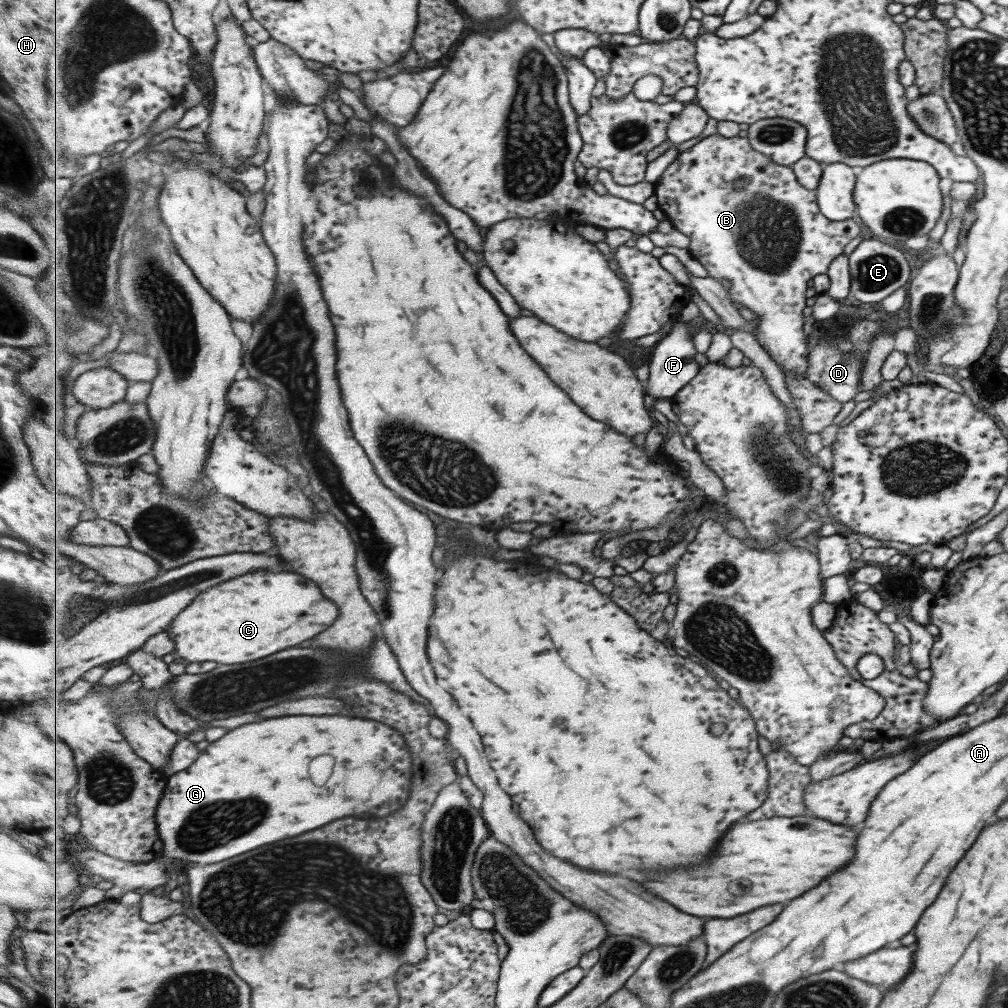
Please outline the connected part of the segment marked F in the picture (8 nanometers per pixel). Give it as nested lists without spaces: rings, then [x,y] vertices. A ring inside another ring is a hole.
[[[674,321],[672,329],[655,344],[656,349],[653,352],[649,362],[649,378],[646,391],[652,397],[668,398],[671,400],[685,386],[689,385],[701,370],[701,366],[695,362],[695,341],[693,334],[689,330],[691,322]]]

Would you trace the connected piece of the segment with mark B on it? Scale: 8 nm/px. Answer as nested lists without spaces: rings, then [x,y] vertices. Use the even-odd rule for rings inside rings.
[[[717,134],[709,135],[701,139],[697,144],[678,154],[676,159],[665,169],[656,183],[655,195],[657,195],[659,209],[665,213],[667,219],[673,226],[686,234],[691,239],[691,255],[697,259],[700,264],[707,270],[709,276],[721,280],[727,278],[730,280],[730,296],[737,304],[748,308],[758,315],[759,323],[753,333],[757,336],[758,341],[762,344],[763,349],[769,352],[769,355],[777,362],[784,372],[792,374],[801,374],[803,377],[809,371],[809,342],[807,342],[807,332],[805,332],[806,318],[803,316],[803,310],[807,308],[807,290],[809,290],[809,280],[813,280],[816,274],[825,274],[831,262],[836,256],[841,255],[841,250],[849,240],[853,240],[859,234],[859,226],[853,220],[832,221],[825,218],[818,209],[816,203],[815,190],[805,188],[797,178],[792,166],[783,166],[777,164],[769,156],[753,148],[750,138],[734,136],[733,138]],[[742,179],[744,185],[742,189],[736,190],[733,184]]]

